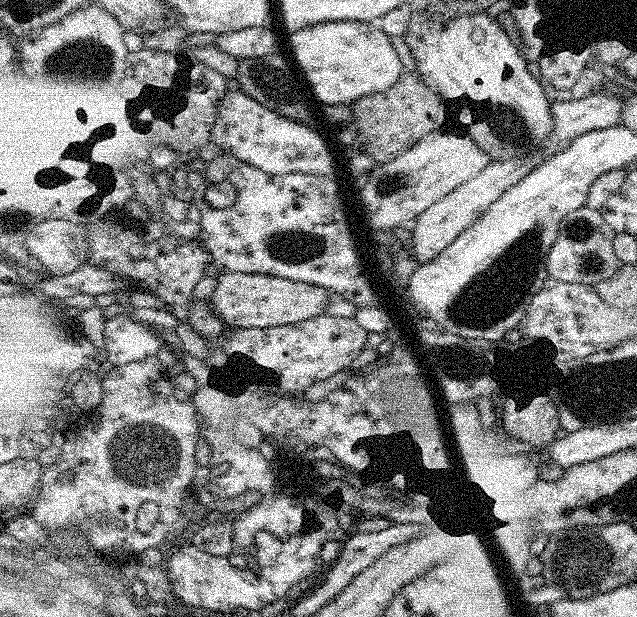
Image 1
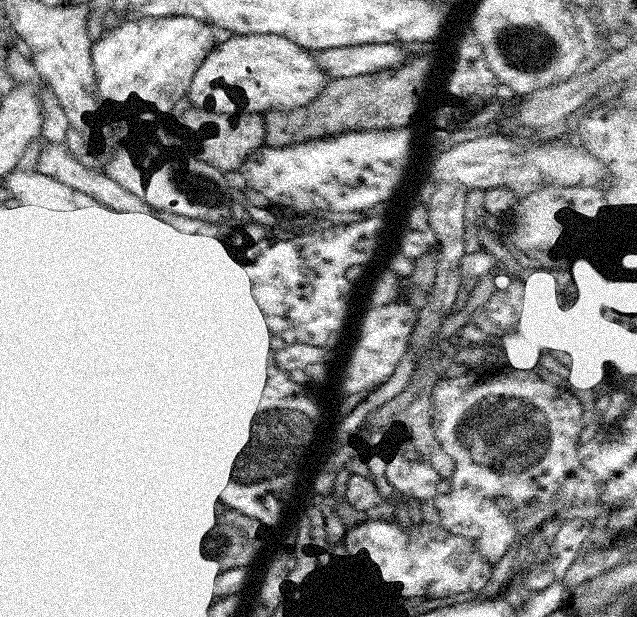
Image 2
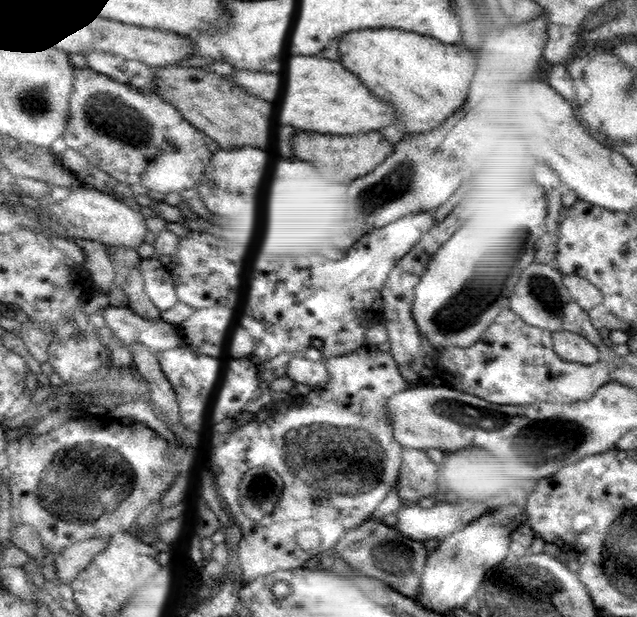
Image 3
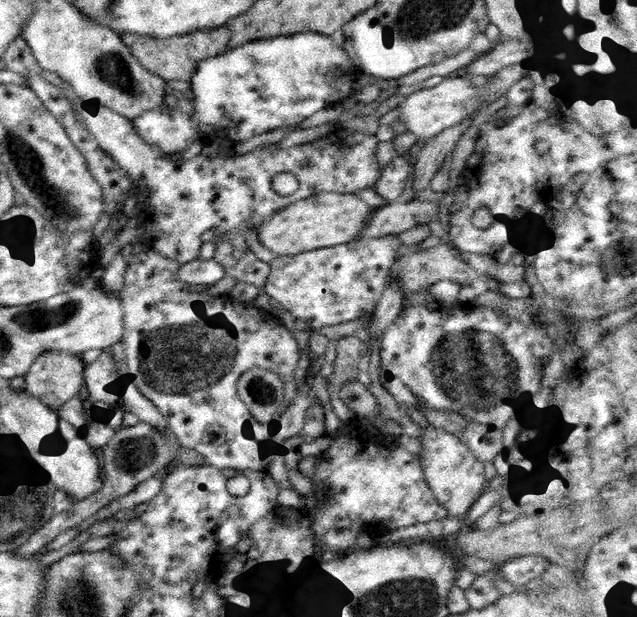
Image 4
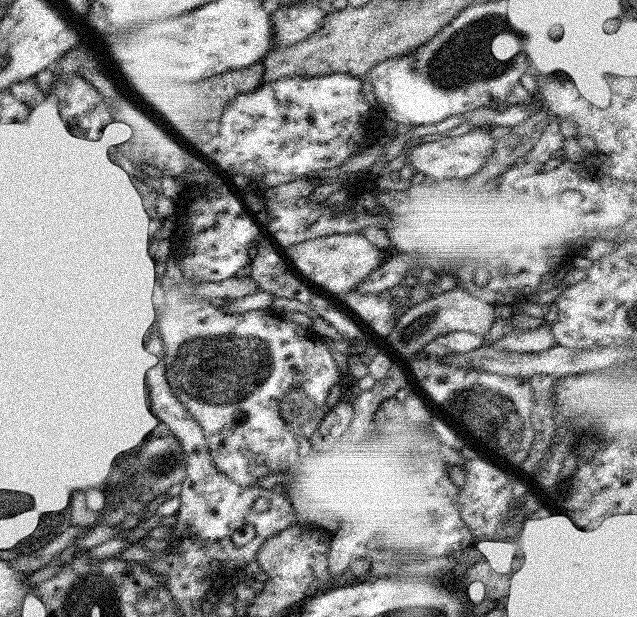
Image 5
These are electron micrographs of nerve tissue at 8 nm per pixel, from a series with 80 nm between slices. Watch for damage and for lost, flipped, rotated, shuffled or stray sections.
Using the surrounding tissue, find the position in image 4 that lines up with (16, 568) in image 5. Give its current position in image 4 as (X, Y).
(1, 561)

